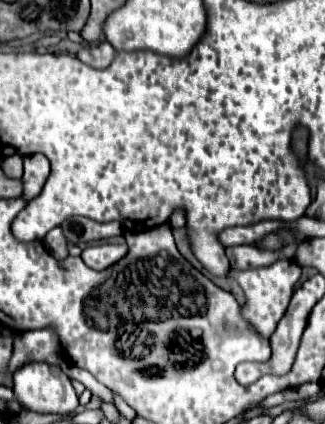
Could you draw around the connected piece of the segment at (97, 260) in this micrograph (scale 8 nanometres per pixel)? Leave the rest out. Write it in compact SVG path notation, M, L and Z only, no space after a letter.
M96 244L96 246L88 246L82 250L82 260L94 270L102 270L102 268L108 268L114 262L118 262L126 254L126 250L128 250L128 246Z

